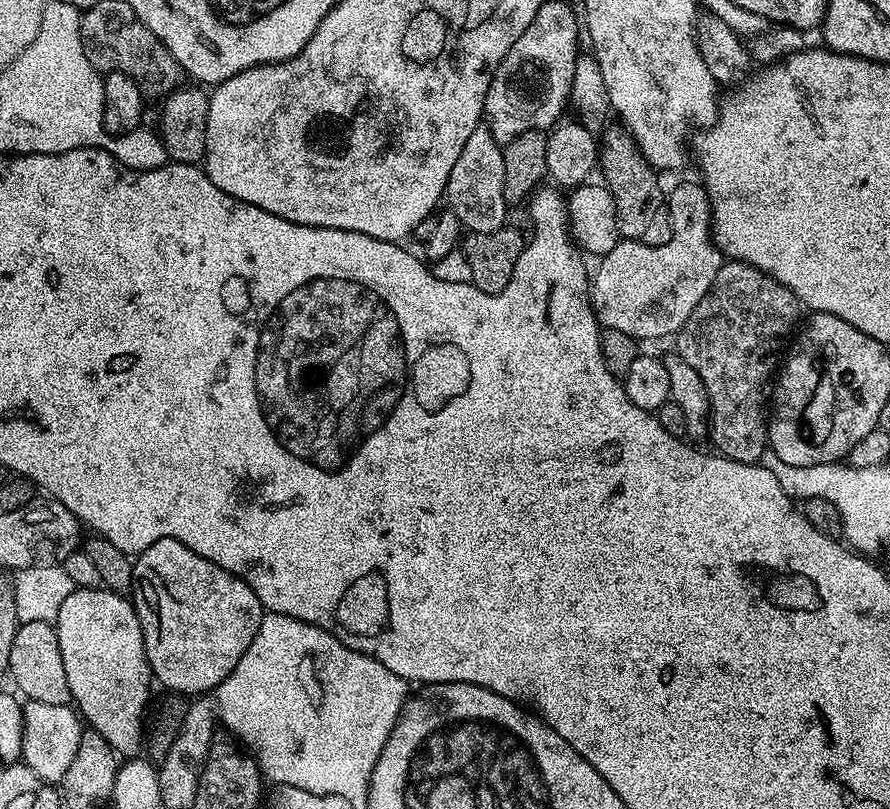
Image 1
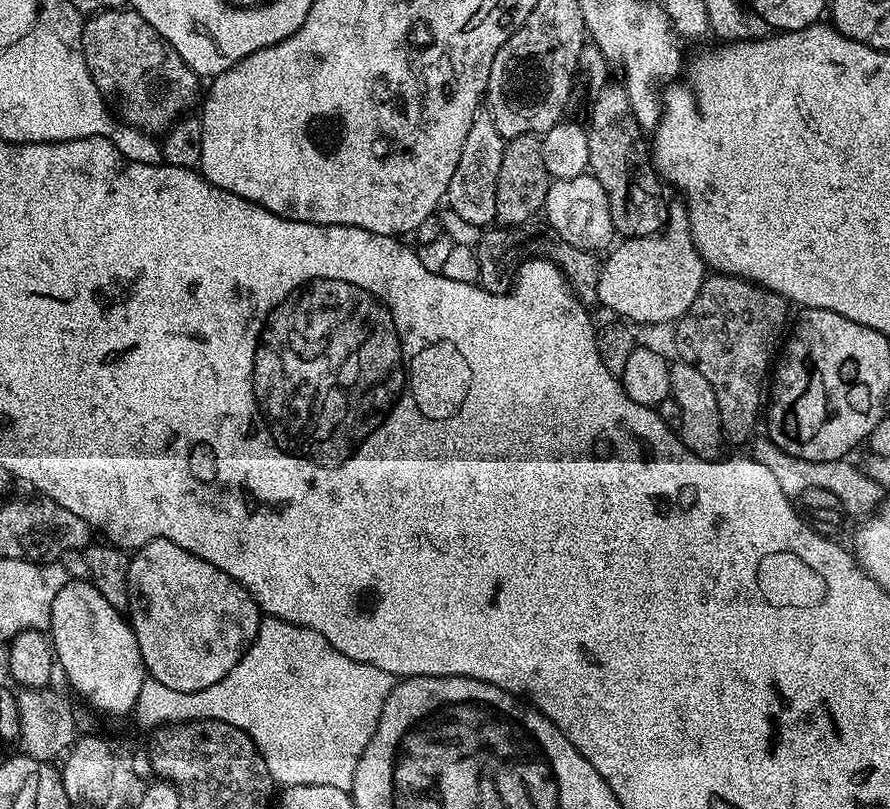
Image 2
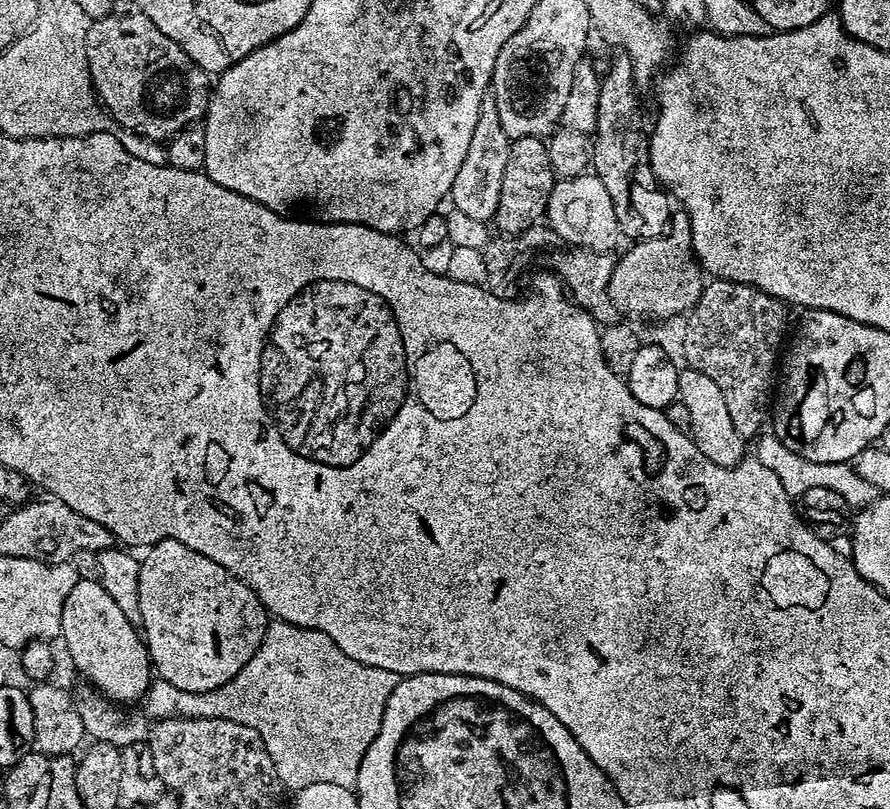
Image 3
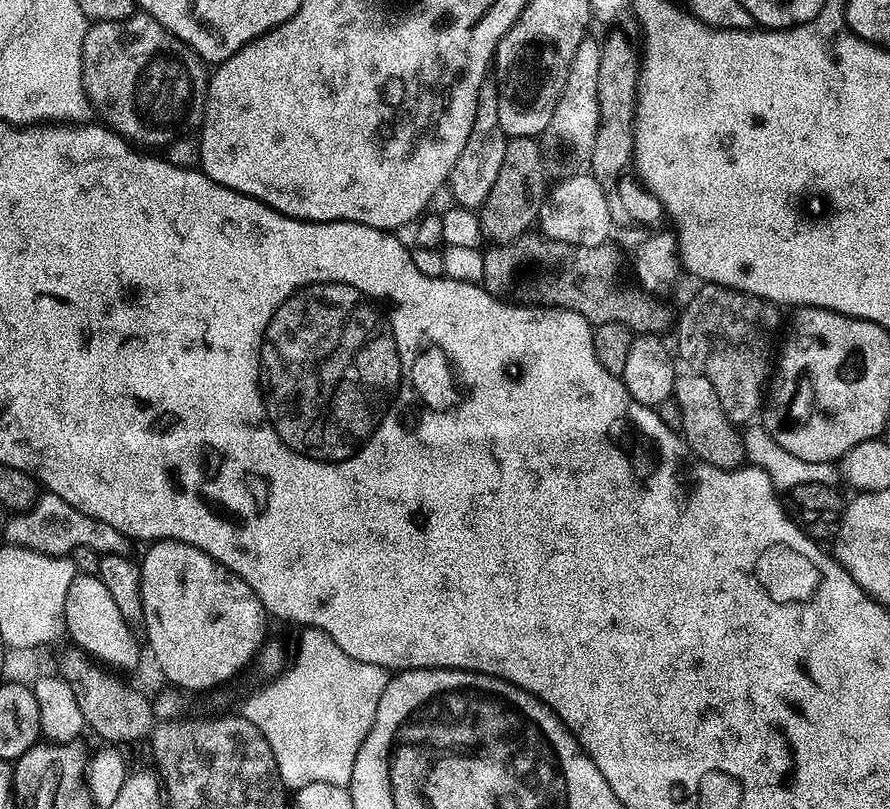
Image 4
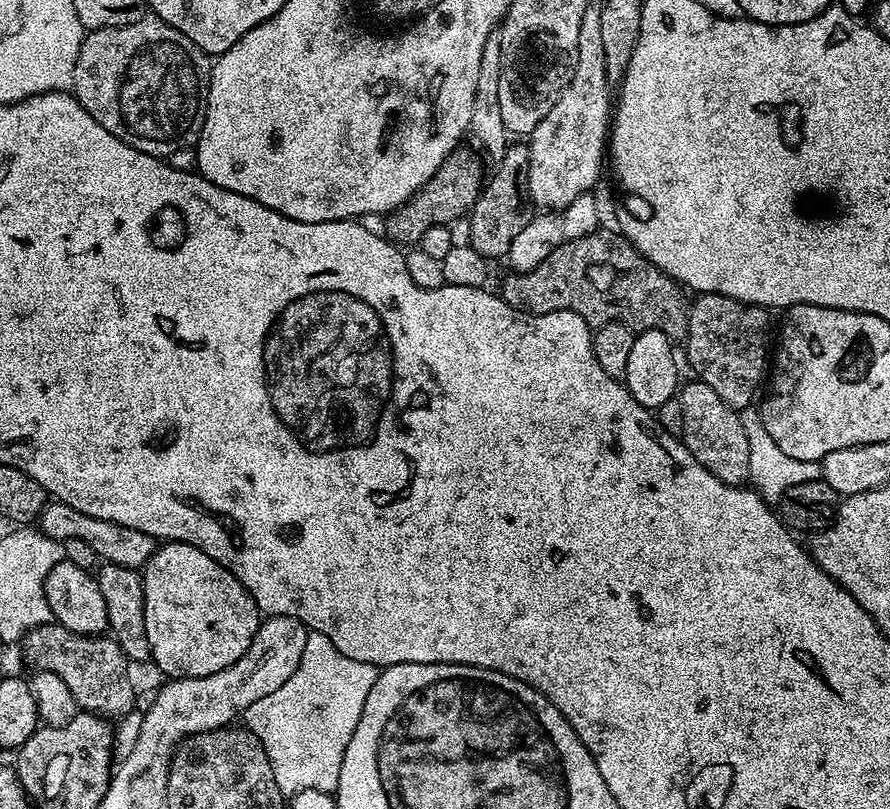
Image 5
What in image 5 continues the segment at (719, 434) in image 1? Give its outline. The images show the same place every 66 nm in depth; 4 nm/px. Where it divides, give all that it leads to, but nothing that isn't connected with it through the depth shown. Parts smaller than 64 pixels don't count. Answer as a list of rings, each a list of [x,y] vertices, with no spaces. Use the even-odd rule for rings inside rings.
[[[701,292],[688,306],[688,364],[693,368],[695,379],[706,382],[706,386],[714,389],[714,394],[726,402],[726,406],[733,410],[741,410],[753,403],[760,383],[765,383],[766,369],[770,364],[770,348],[768,352],[768,327],[772,320],[769,309],[758,304],[747,304],[722,294]]]

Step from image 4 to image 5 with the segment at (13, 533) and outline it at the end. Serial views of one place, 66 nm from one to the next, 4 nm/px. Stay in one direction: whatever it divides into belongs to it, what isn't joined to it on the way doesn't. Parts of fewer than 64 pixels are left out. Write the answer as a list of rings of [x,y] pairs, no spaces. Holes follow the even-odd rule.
[[[49,502],[44,507],[44,513],[40,515],[38,521],[38,528],[50,538],[61,542],[79,538],[82,542],[94,546],[101,561],[137,570],[143,569],[158,547],[156,537],[142,534],[142,530],[134,530],[130,526],[118,526],[118,522],[99,520],[90,514],[82,514],[82,510],[74,510],[70,505],[59,502]]]

